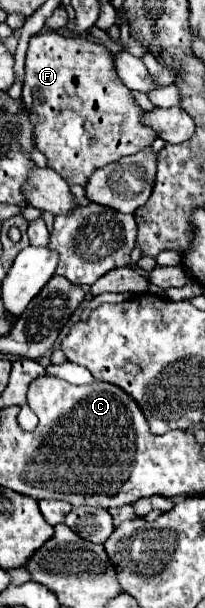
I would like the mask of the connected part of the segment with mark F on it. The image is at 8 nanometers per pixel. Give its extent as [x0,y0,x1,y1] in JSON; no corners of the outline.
[23,31,157,187]

